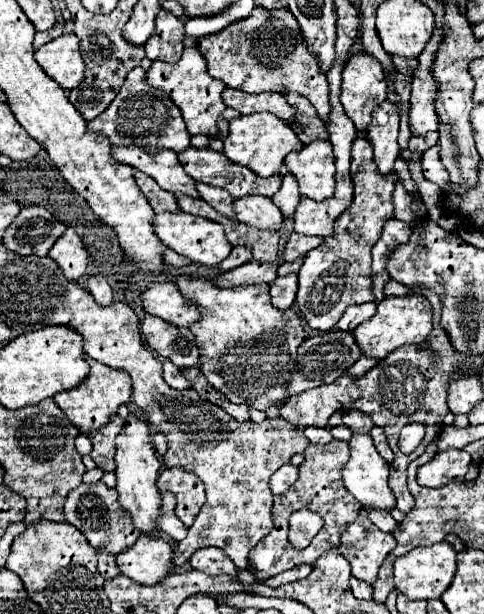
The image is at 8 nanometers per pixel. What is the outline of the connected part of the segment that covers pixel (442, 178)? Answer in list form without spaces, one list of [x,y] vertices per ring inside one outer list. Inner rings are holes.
[[[434,144],[428,148],[428,152],[424,152],[422,156],[422,170],[424,170],[424,178],[432,180],[434,184],[438,184],[440,188],[444,188],[448,184],[448,172],[442,166],[440,160],[440,146]]]

